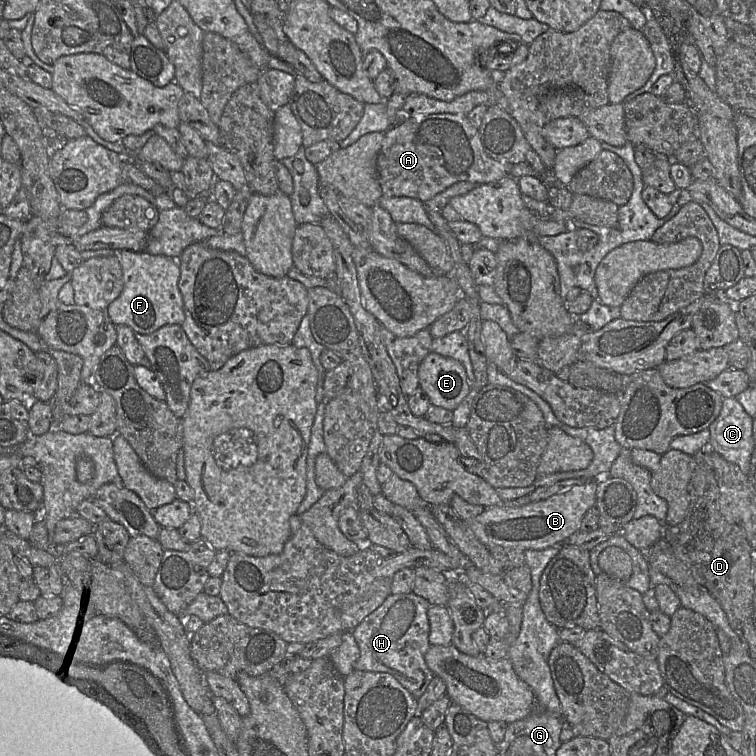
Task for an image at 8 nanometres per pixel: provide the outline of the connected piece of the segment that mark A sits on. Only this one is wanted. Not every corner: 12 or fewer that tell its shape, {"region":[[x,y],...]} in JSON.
{"region":[[467,115],[385,132],[383,197],[423,203],[458,182],[512,177]]}

